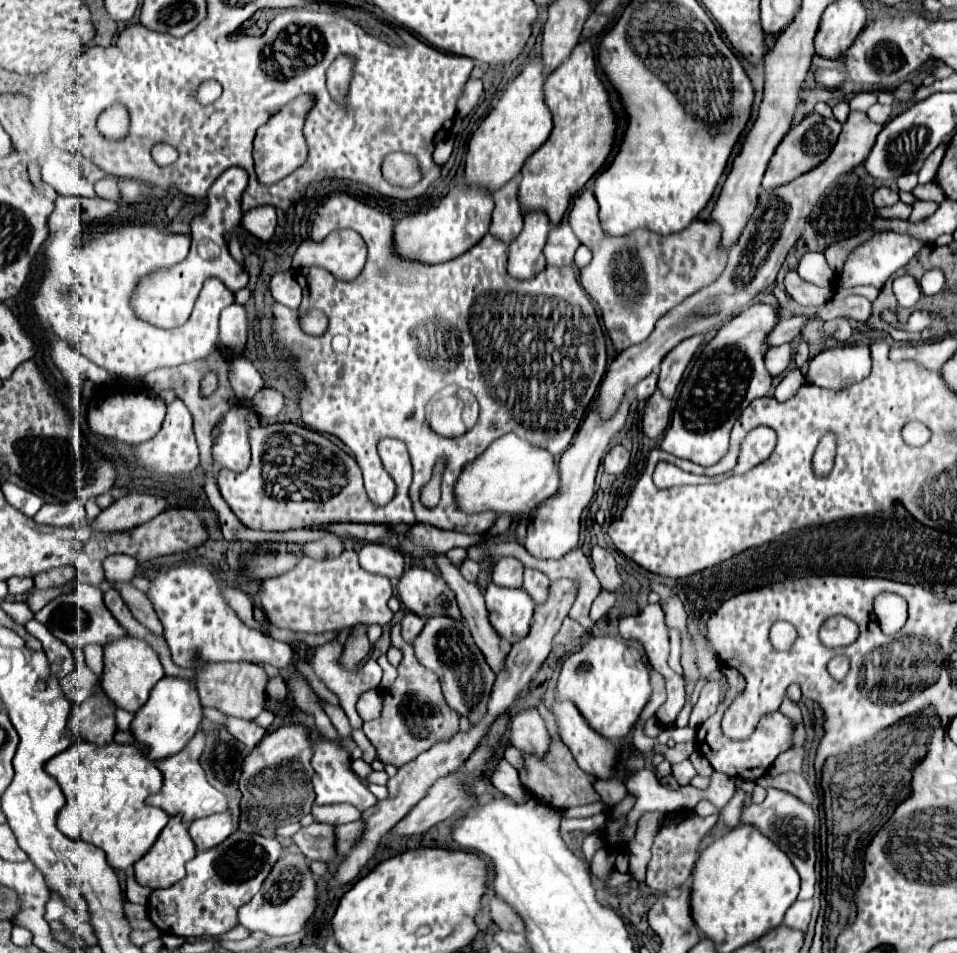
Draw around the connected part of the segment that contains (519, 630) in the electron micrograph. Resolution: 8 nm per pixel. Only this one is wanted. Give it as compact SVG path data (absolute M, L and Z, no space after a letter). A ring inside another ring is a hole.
M489 583L485 591L485 603L491 625L509 643L521 641L531 627L535 603L525 589L497 587Z

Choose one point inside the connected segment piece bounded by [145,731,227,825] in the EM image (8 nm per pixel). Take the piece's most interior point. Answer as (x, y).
(185, 790)

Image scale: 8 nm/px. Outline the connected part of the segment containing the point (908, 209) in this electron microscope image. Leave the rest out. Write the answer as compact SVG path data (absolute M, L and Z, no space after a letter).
M901 201L895 205L895 207L885 207L885 209L879 209L879 215L883 218L893 219L909 219L912 212L912 206L907 205Z

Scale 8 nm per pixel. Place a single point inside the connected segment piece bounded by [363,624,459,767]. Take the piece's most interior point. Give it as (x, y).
(415, 716)

